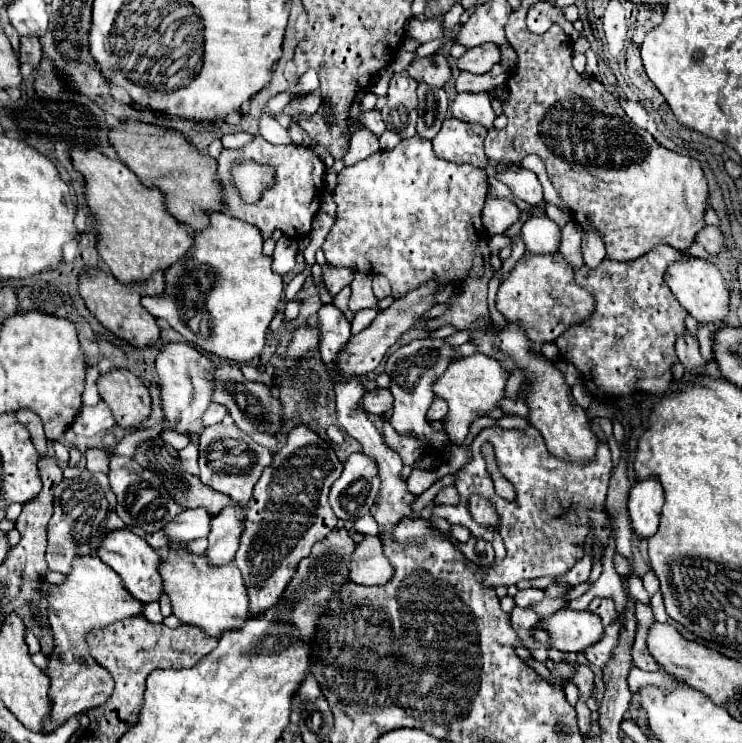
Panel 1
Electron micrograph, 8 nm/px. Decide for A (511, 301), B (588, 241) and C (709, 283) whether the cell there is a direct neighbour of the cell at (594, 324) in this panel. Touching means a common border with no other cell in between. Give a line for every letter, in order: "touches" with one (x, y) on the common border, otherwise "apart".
A: touches (588, 314)
B: touches (594, 268)
C: touches (669, 287)

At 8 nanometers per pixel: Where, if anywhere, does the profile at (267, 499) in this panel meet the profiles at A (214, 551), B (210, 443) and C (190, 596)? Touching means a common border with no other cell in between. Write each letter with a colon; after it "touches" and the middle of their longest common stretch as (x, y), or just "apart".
A: touches (238, 543)
B: touches (259, 479)
C: touches (245, 586)

